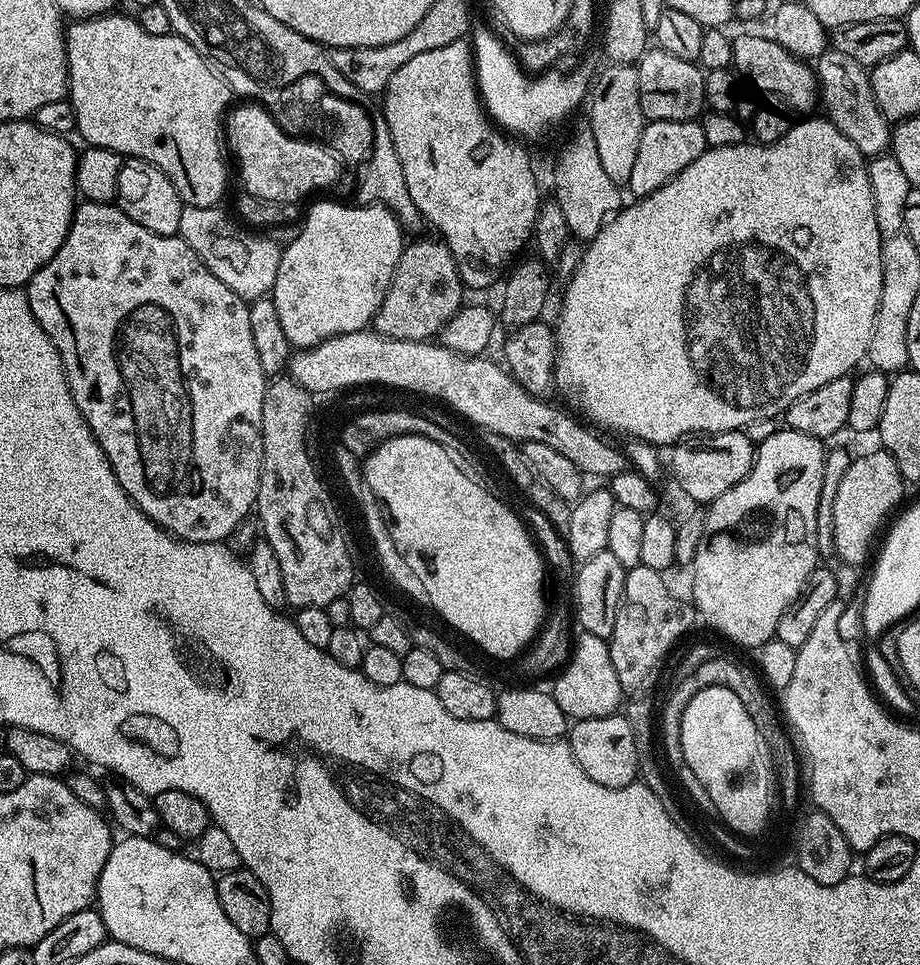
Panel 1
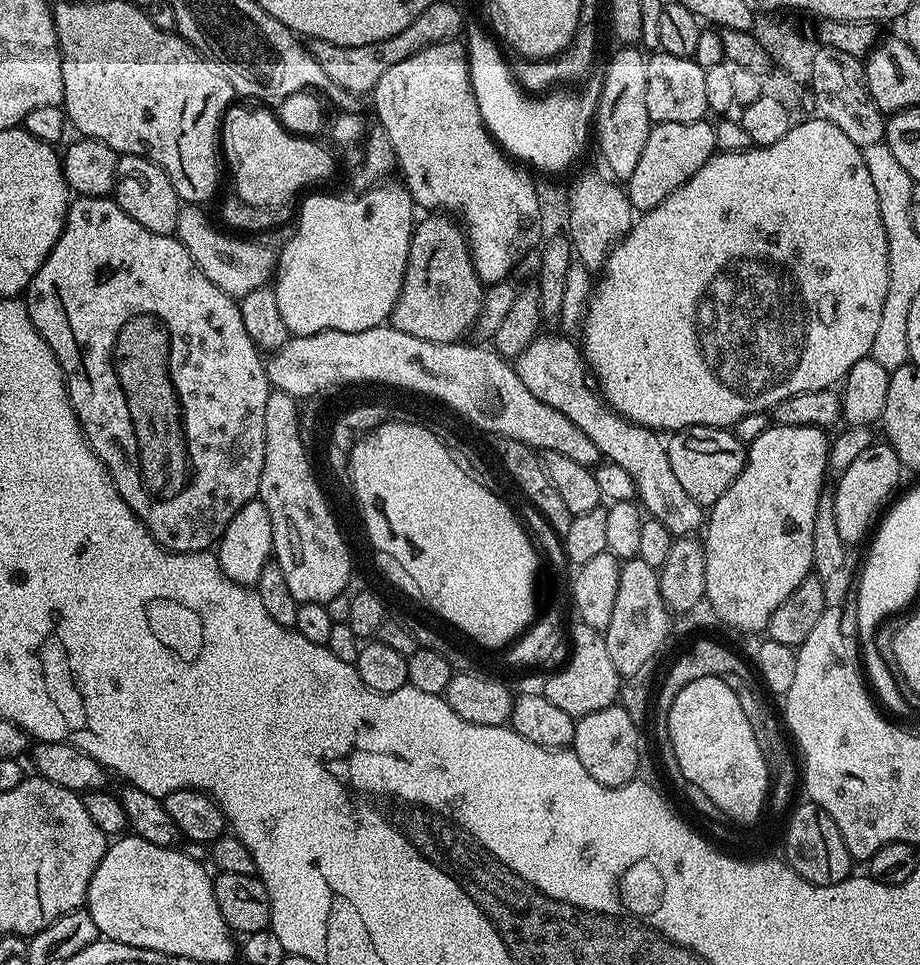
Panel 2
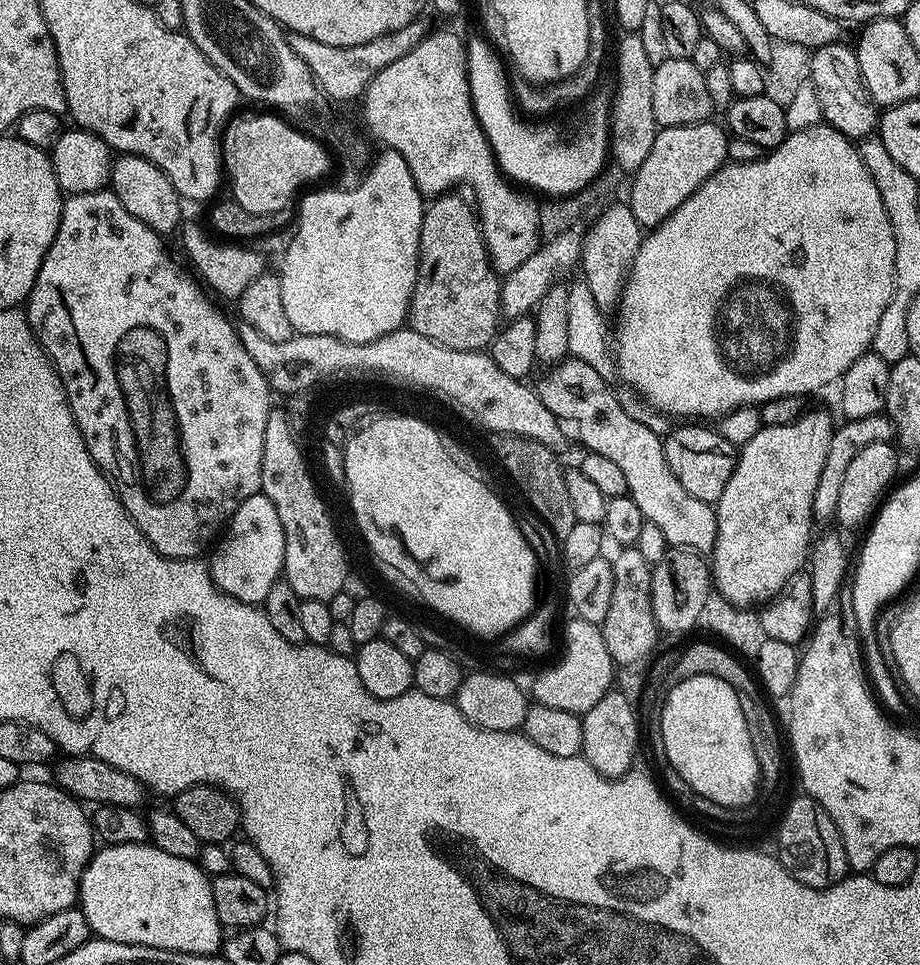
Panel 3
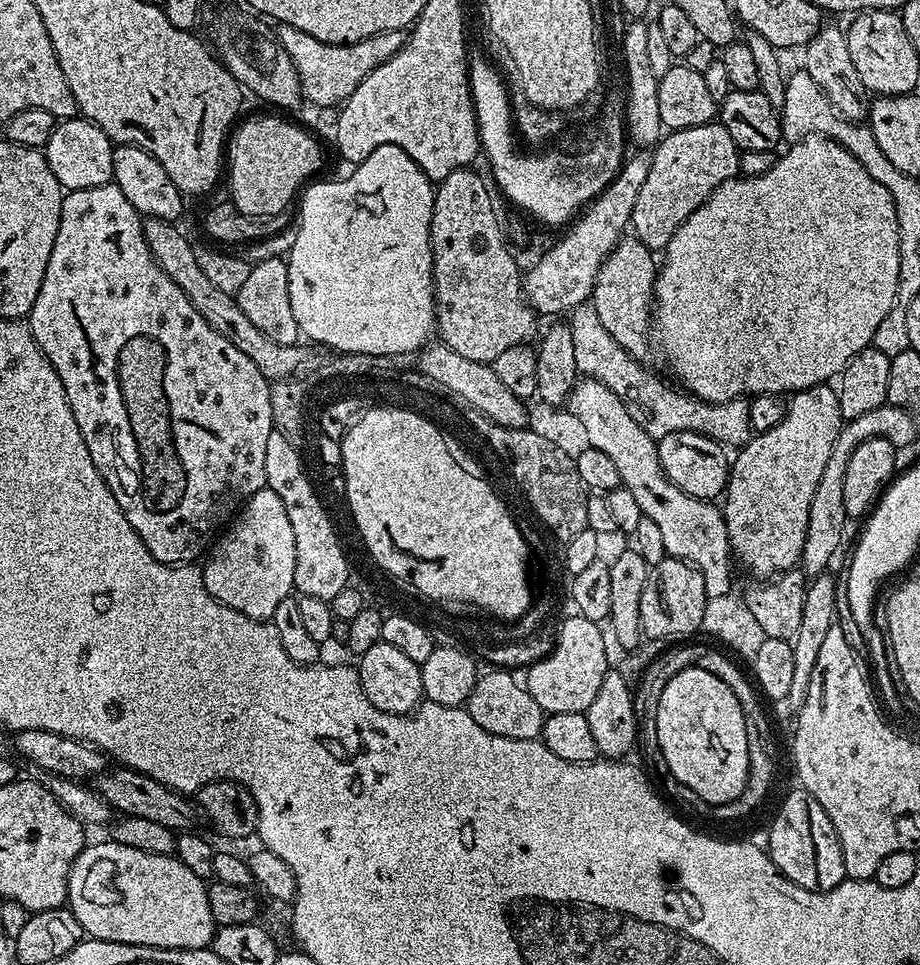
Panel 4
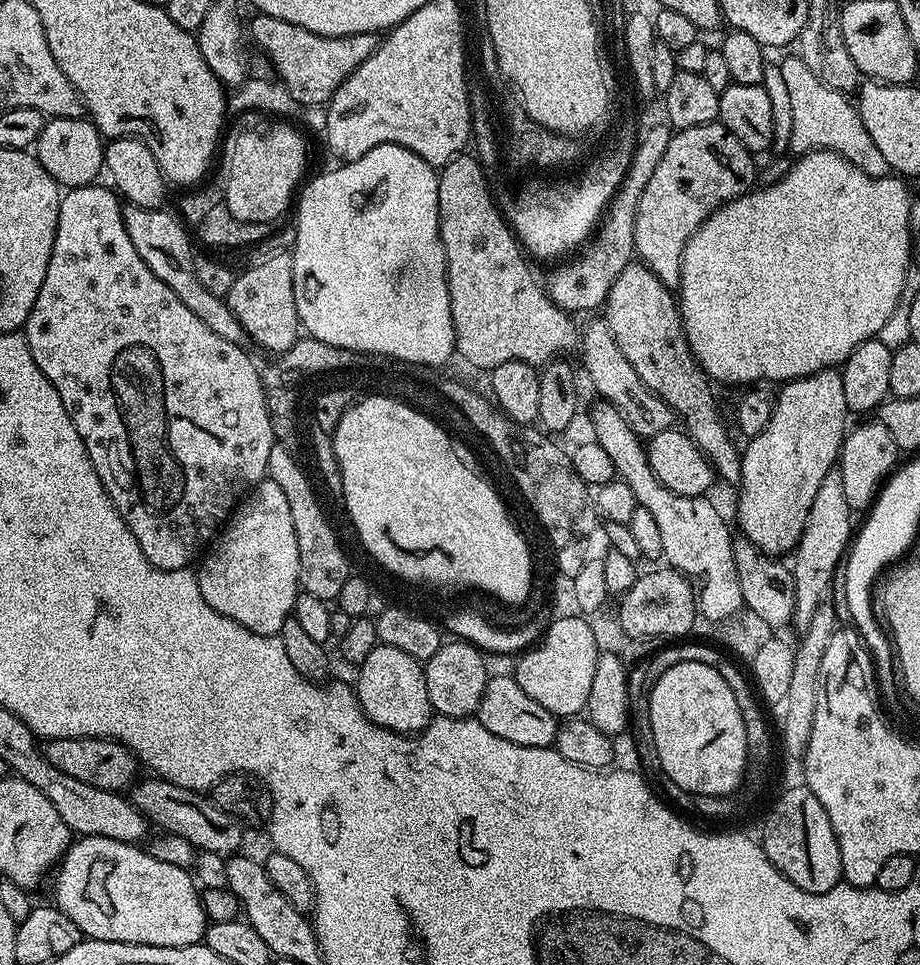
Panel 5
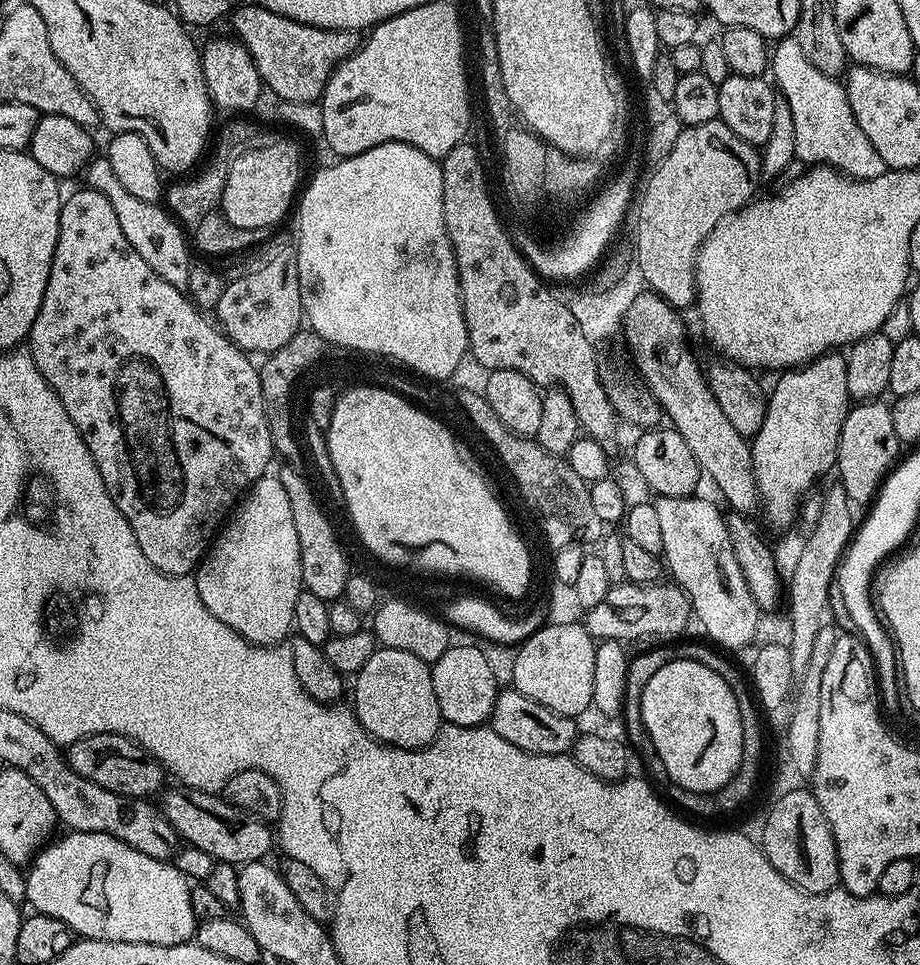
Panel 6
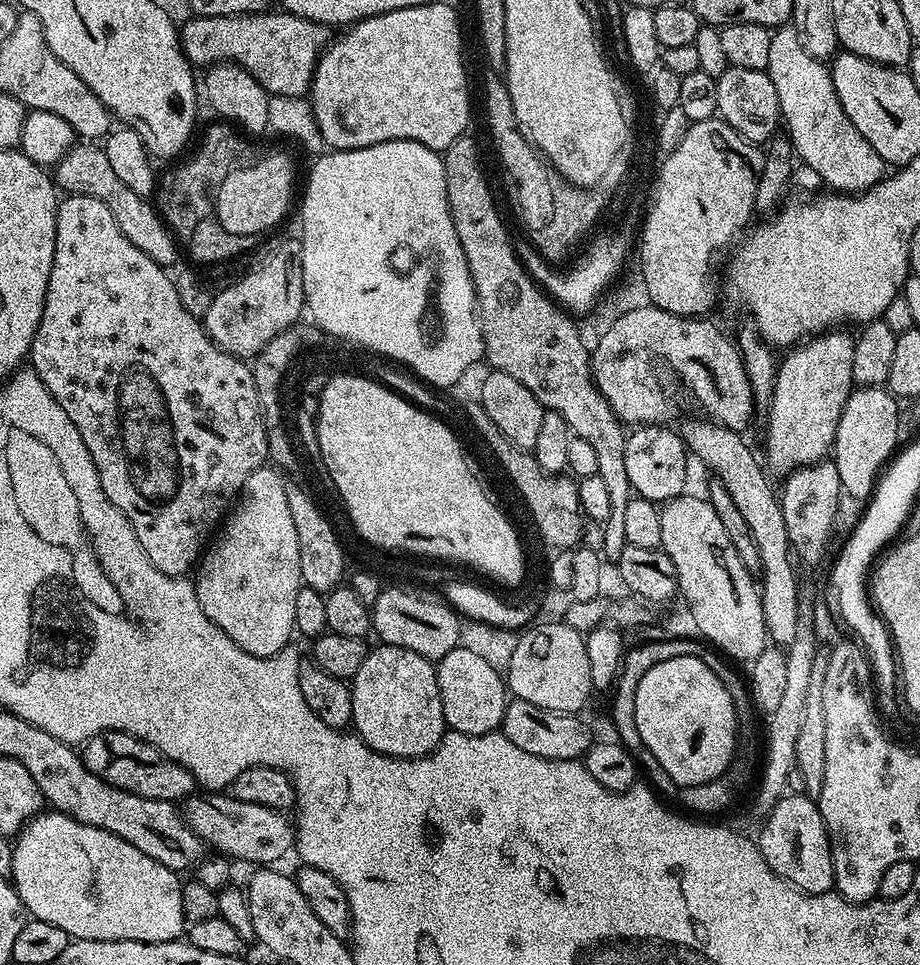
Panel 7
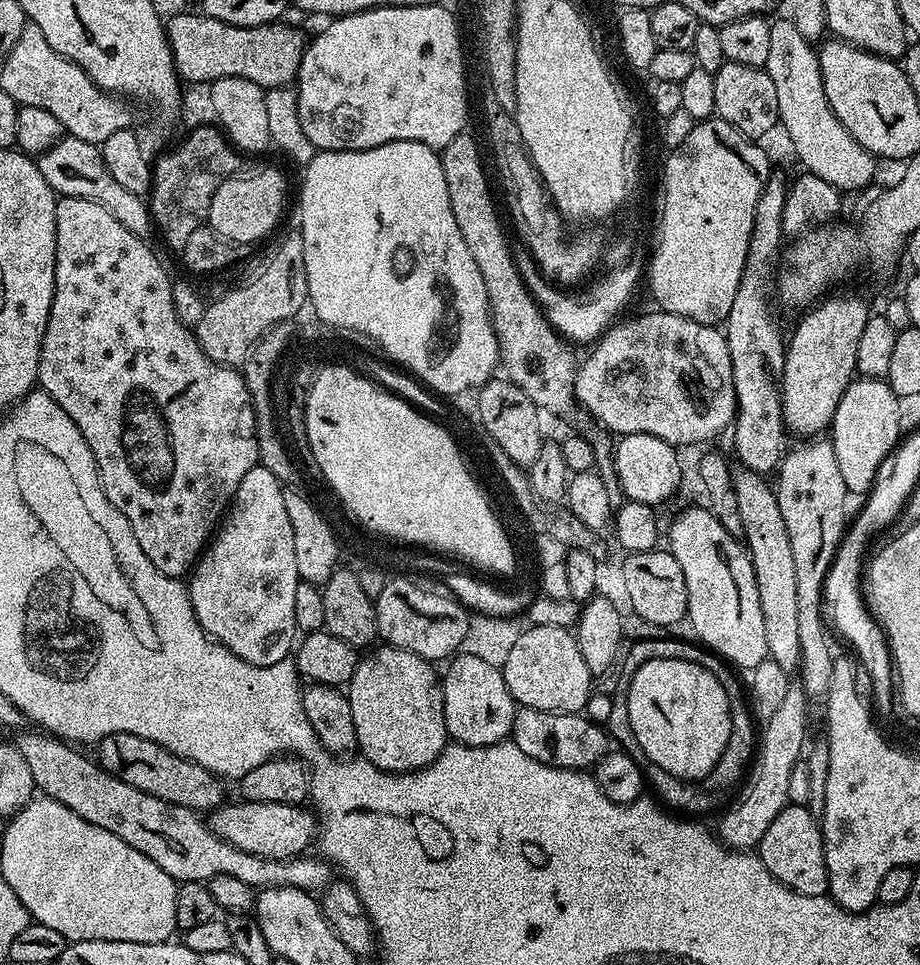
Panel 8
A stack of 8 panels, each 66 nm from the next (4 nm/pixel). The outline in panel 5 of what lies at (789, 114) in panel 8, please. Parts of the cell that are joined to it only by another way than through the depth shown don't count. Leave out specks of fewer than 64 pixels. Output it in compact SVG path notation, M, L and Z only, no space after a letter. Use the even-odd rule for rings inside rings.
M792 54L784 61L779 61L782 78L786 82L786 90L790 90L790 110L794 114L792 127L791 151L796 154L817 151L823 146L827 151L846 158L858 170L871 176L887 176L890 169L885 156L874 146L874 138L862 126L857 105L852 104L847 95L830 86L826 86L818 78L814 78L810 66L802 62L799 55Z

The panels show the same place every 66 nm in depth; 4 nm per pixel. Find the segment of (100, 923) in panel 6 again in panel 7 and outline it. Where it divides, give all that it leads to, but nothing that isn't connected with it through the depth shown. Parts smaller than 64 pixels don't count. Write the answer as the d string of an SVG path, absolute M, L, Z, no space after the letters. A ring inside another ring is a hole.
M55 810L41 811L40 815L32 817L20 829L11 845L13 852L13 866L10 882L16 888L20 901L24 903L24 911L33 920L51 922L53 926L62 926L66 934L73 941L77 940L137 940L143 944L165 944L171 940L180 940L186 932L186 921L182 914L182 880L177 873L170 871L162 862L154 862L154 858L146 858L142 850L130 846L130 842L122 842L114 834L106 830L98 830L98 826L86 826L74 818Z

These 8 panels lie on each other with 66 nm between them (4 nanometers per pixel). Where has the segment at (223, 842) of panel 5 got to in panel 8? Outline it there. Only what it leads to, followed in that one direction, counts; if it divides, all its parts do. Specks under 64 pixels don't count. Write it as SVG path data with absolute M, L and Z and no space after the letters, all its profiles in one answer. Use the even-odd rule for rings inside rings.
M225 802L210 813L210 827L214 834L228 840L248 854L267 860L290 860L305 855L318 836L318 817L315 811L295 804L278 802Z

